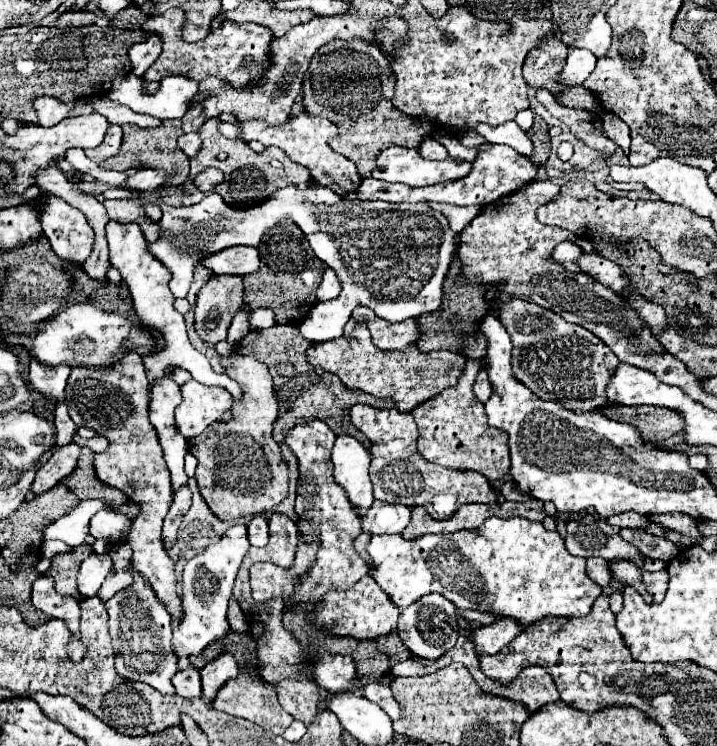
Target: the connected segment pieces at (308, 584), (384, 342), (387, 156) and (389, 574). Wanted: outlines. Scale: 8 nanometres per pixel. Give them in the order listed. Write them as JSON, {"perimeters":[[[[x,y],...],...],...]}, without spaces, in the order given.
{"perimeters":[[[[325,421],[295,425],[285,433],[283,439],[283,443],[293,451],[299,461],[299,485],[295,499],[297,527],[303,533],[303,539],[317,541],[319,545],[317,559],[313,561],[293,595],[287,599],[287,605],[291,607],[299,603],[321,603],[323,595],[329,589],[351,589],[369,571],[365,559],[361,559],[353,549],[353,541],[361,535],[361,519],[353,511],[349,499],[345,497],[345,491],[333,481],[333,441],[335,433],[327,427]]],[[[357,307],[353,311],[353,315],[349,319],[349,325],[345,325],[345,333],[343,335],[349,335],[355,329],[355,323],[359,323],[359,321],[367,323],[367,327],[371,331],[371,337],[373,337],[373,343],[379,349],[387,349],[387,351],[403,349],[405,345],[419,341],[417,321],[411,321],[411,319],[407,319],[403,323],[381,321],[367,307]]],[[[389,147],[377,157],[377,167],[373,169],[373,177],[391,181],[391,183],[407,183],[407,185],[435,185],[443,181],[457,181],[469,175],[471,163],[458,163],[453,159],[445,161],[427,161],[419,155],[417,149],[407,147]]],[[[489,517],[481,527],[477,529],[465,529],[465,531],[459,531],[459,533],[453,533],[453,535],[423,535],[415,541],[407,541],[407,539],[401,539],[401,535],[373,535],[369,539],[369,545],[367,545],[367,553],[371,557],[371,565],[375,567],[371,571],[375,583],[391,597],[391,601],[399,607],[399,609],[405,609],[409,607],[413,601],[417,601],[419,597],[423,597],[425,593],[439,593],[443,595],[445,599],[453,601],[455,607],[463,607],[463,609],[475,609],[475,611],[481,611],[481,613],[493,613],[497,617],[511,617],[515,619],[519,625],[523,627],[529,627],[533,625],[535,621],[539,621],[541,617],[583,617],[591,611],[591,605],[595,601],[595,597],[603,591],[593,579],[589,579],[587,571],[585,571],[585,559],[583,557],[573,557],[565,545],[563,545],[563,539],[559,537],[557,531],[547,531],[541,527],[541,523],[537,521],[529,521],[529,519],[521,519],[521,517],[513,517],[513,519],[499,519],[499,517]]]]}

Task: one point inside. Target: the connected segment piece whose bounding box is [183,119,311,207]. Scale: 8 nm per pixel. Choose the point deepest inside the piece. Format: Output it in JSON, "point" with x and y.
{"point":[250,178]}

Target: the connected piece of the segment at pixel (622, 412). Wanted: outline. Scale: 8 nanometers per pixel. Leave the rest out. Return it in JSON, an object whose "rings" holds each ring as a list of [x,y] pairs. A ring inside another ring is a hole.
{"rings":[[[613,403],[601,407],[601,413],[605,417],[611,417],[613,421],[635,425],[641,437],[653,445],[661,445],[665,439],[683,429],[683,419],[679,417],[679,413],[661,407],[647,407],[647,405],[627,407]]]}

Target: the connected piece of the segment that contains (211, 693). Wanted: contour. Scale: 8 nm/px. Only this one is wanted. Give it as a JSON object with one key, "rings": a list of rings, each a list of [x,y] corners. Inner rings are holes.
{"rings":[[[221,653],[221,657],[217,657],[215,661],[211,661],[209,665],[205,665],[201,671],[201,685],[203,685],[203,697],[207,701],[207,705],[211,707],[217,691],[233,677],[239,675],[237,671],[237,663],[233,659],[231,653]]]}

